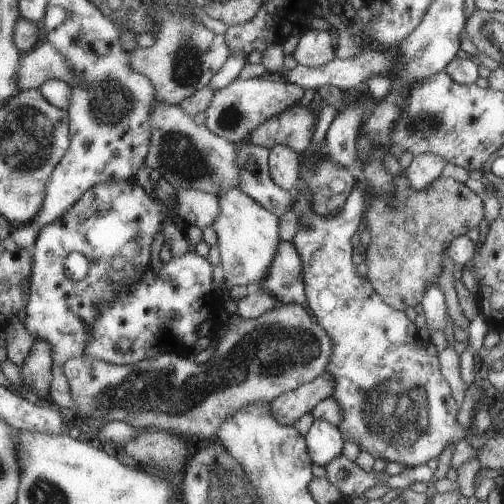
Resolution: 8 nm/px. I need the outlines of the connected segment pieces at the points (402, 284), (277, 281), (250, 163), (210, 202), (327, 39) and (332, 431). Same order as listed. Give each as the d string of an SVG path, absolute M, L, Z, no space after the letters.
M404 170L401 173L394 176L393 182L396 184L397 191L395 192L395 197L390 195L376 195L368 202L368 210L365 212L364 216L364 226L370 232L371 240L366 248L366 260L365 263L368 266L368 273L366 278L374 284L377 293L382 297L387 305L392 308L398 309L399 311L413 310L417 304L422 302L425 298L425 292L429 290L430 285L437 284L438 278L442 274L443 267L440 266L441 260L446 260L446 249L457 236L466 235L469 230L478 226L484 219L484 203L478 194L474 193L466 183L461 183L453 178L438 177L435 178L424 190L415 191L414 188L410 186L410 179L404 174Z
M293 241L280 242L268 275L255 287L270 293L280 305L301 305L308 300L302 256Z
M244 140L238 145L236 164L240 169L240 189L243 193L253 197L258 204L278 217L282 216L288 207L292 207L293 197L272 180L269 150L265 146Z
M181 188L176 192L177 216L188 226L195 224L201 229L210 226L220 216L220 201L215 194L196 189Z
M310 29L299 38L293 56L297 64L305 67L320 67L336 58L334 42L328 31Z
M314 419L305 441L312 463L322 466L344 450L344 434L327 420Z

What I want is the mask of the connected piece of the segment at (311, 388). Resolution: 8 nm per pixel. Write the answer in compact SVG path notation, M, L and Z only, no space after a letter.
M325 371L309 383L304 383L291 391L283 392L270 402L273 415L282 423L296 422L326 397L330 397L335 389L335 378Z

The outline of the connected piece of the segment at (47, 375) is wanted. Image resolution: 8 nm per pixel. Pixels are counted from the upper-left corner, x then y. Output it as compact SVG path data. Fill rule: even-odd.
M38 340L25 365L20 368L23 382L40 398L51 400L55 366L53 346L47 340Z

